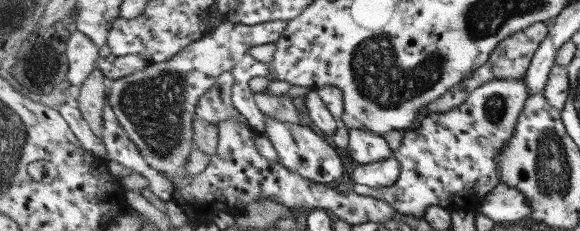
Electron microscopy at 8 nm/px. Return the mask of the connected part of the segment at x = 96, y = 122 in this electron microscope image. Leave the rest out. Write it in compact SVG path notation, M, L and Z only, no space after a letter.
M97 68L90 77L83 81L77 98L83 116L100 139L103 139L105 122L104 117L102 117L104 115L104 103L106 103L104 79L106 76Z

